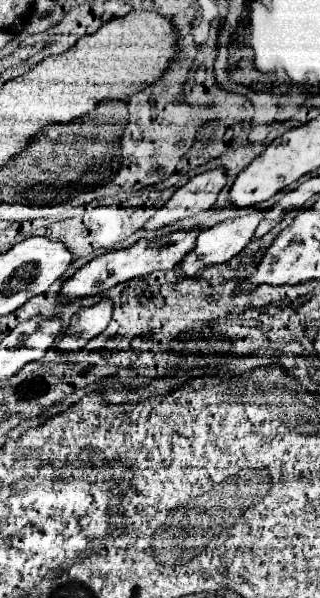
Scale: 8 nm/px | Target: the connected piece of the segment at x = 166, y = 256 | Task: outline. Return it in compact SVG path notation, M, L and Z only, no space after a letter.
M191 228L191 230L175 230L175 232L169 232L169 234L165 234L161 238L153 238L153 240L141 238L141 240L137 240L137 244L133 244L129 248L113 250L113 252L93 258L83 268L79 268L69 280L65 280L65 284L61 288L63 302L69 302L69 300L81 298L81 296L89 296L89 294L101 294L115 284L127 282L131 278L147 276L155 270L175 268L177 260L181 260L181 256L185 256L185 252L193 250L193 244L201 232L203 232L203 228Z

